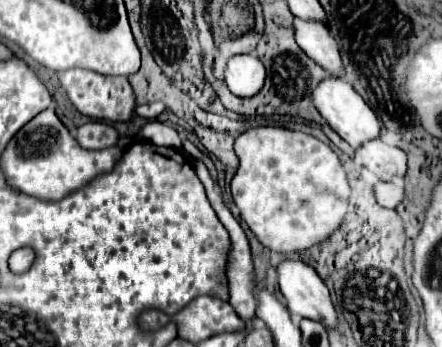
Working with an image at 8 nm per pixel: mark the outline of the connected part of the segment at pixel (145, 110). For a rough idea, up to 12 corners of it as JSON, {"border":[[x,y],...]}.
{"border":[[164,103],[138,105],[136,115],[156,119],[164,109]]}

